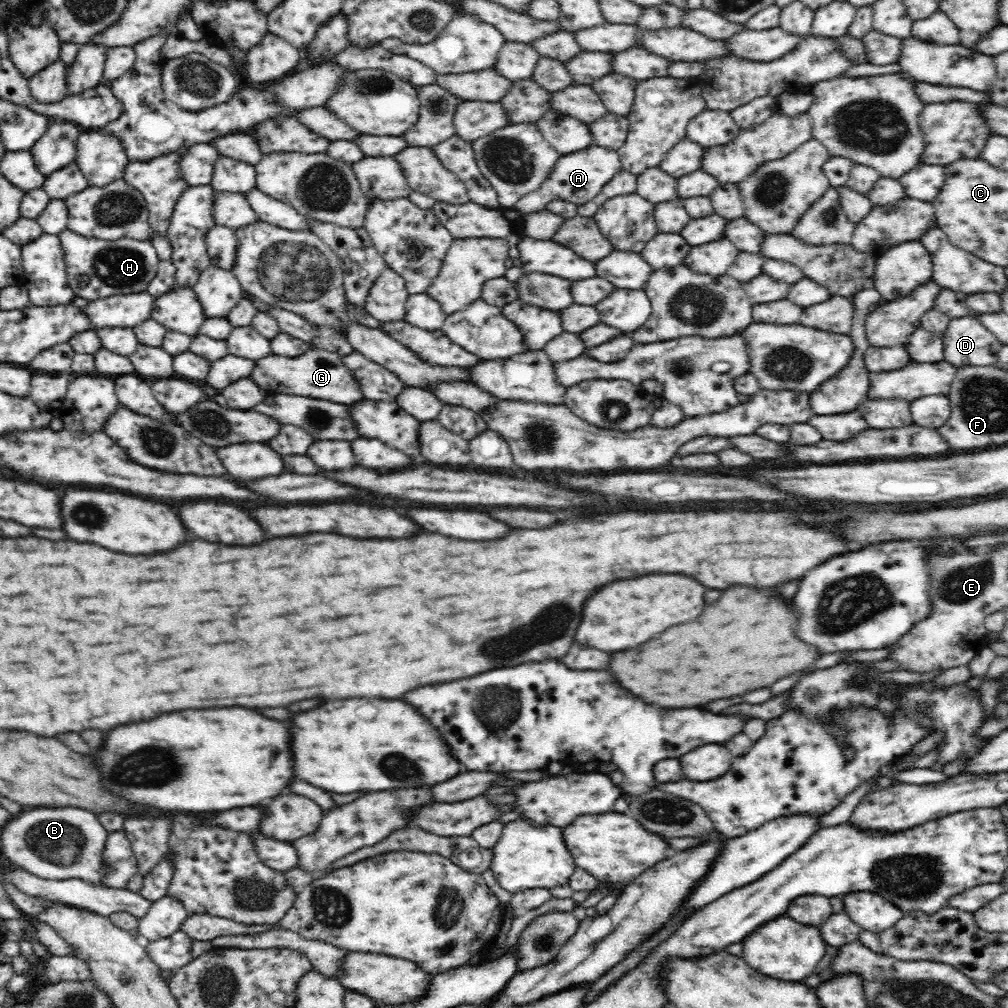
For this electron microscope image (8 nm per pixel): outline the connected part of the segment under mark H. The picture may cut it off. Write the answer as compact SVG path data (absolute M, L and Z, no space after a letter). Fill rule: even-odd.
M66 228L57 235L64 251L69 285L75 295L89 301L108 296L127 295L147 290L148 283L159 269L157 250L150 241L120 238L104 241L72 233Z

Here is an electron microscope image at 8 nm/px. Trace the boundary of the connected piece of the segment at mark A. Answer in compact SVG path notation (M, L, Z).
M596 144L578 152L561 155L556 161L552 173L540 188L523 197L512 209L522 215L542 212L550 202L567 201L578 206L591 202L608 182L622 169L619 154Z

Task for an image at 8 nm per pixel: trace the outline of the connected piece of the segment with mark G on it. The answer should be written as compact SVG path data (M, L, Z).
M312 347L298 358L282 358L272 354L256 361L256 366L250 378L268 392L274 394L304 394L310 398L340 402L340 404L354 404L362 400L362 392L356 384L356 379L344 367L342 357L323 348Z

